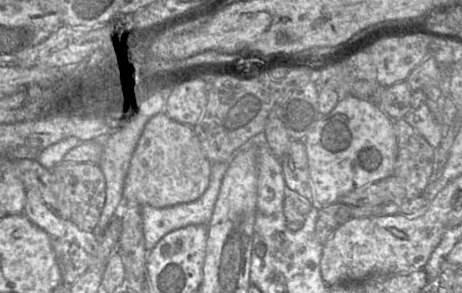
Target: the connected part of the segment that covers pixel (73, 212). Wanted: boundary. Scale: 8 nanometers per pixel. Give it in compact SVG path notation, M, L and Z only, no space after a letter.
M60 162L51 173L51 190L58 198L56 215L71 221L80 230L94 233L106 201L106 181L99 165Z

